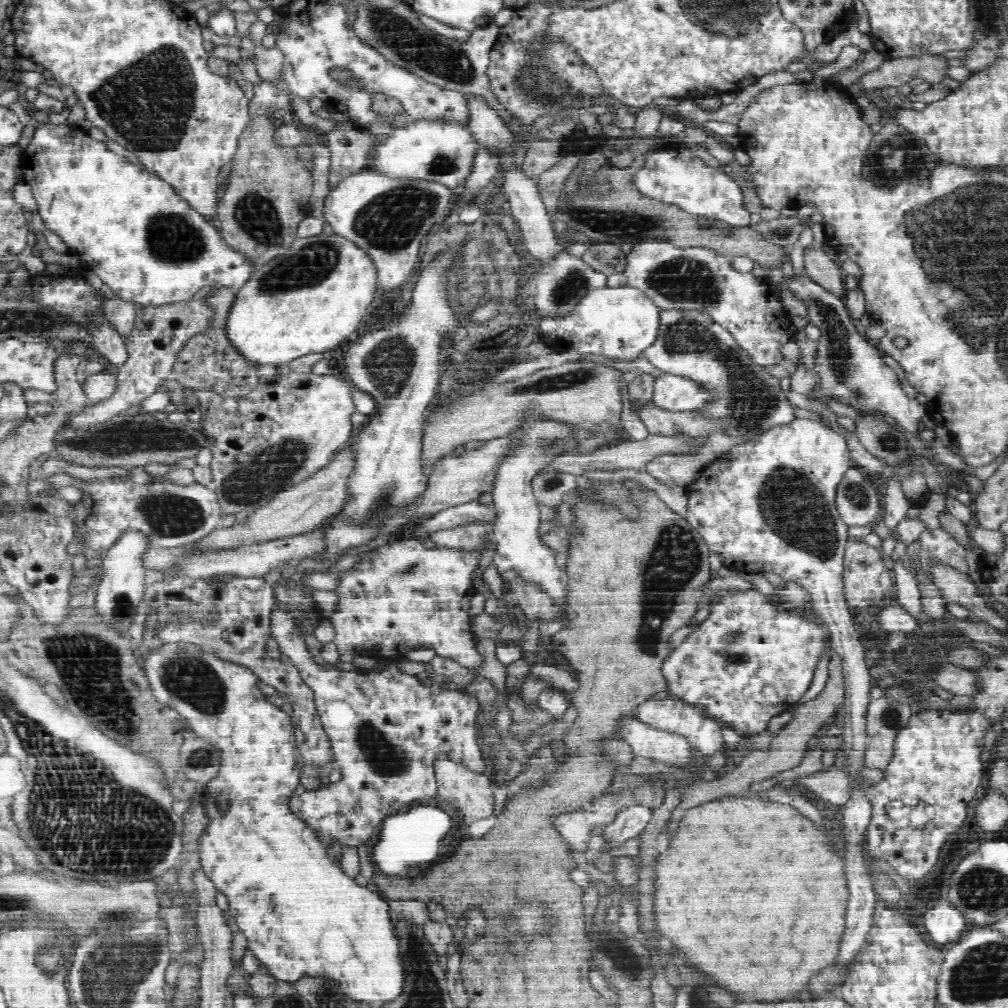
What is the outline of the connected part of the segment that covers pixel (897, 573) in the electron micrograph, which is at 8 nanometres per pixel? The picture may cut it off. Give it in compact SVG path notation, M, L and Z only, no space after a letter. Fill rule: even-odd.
M896 562L890 565L894 577L895 595L898 605L902 606L910 616L916 620L922 620L922 601L919 586L916 586L916 578L904 570L904 566L896 566Z

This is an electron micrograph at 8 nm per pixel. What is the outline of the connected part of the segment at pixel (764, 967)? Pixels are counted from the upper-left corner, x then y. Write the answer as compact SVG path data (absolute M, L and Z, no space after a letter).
M724 796L720 800L706 802L700 806L692 807L686 811L680 822L677 823L676 834L671 835L670 848L660 854L656 866L656 926L658 932L668 936L680 952L688 954L690 964L698 970L704 970L712 976L722 988L730 990L738 998L756 998L758 1002L780 1002L792 998L800 990L804 990L810 976L818 974L826 966L834 964L838 954L840 938L844 934L844 916L846 916L846 878L844 878L844 860L836 854L834 846L828 842L830 836L822 834L814 823L806 818L796 807L784 806L784 803L770 802L770 800L748 800L738 796Z

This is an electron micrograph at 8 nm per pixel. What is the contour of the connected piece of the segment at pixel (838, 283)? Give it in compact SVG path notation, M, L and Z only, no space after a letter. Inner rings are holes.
M808 246L804 250L804 269L808 276L837 297L844 297L847 288L844 272L825 251Z

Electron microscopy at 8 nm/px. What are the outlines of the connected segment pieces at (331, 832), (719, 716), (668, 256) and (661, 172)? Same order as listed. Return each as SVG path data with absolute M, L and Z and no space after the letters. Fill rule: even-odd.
M276 603L270 617L271 636L278 643L279 651L286 654L299 670L302 682L313 690L315 707L324 730L327 732L333 762L339 765L342 779L328 784L319 792L308 790L300 796L293 795L288 802L289 812L304 821L317 840L328 847L331 844L359 846L368 843L373 833L385 818L398 814L416 800L428 800L437 796L435 762L445 756L447 760L464 765L474 773L488 773L485 750L477 734L477 714L479 701L470 694L458 694L444 688L424 688L414 676L400 674L392 665L384 668L382 674L368 674L344 671L334 667L325 669L318 664L308 651L304 635L298 633L289 608Z
M786 581L783 588L778 588L775 590L777 594L778 604L773 604L769 602L764 594L754 591L732 591L722 594L722 600L717 604L713 604L712 610L708 617L702 621L696 630L690 632L688 636L680 643L676 650L673 650L666 661L663 662L663 674L667 679L667 692L673 698L682 699L684 702L688 702L691 705L697 705L708 716L717 719L722 724L729 725L740 735L755 735L756 733L761 733L767 730L767 724L772 716L776 716L781 712L786 712L791 710L795 705L798 704L800 698L804 696L806 690L811 685L812 677L814 672L816 672L816 666L822 658L822 654L826 652L825 648L831 646L830 629L824 624L818 624L815 621L808 620L801 613L801 609L806 609L806 611L813 611L813 607L809 605L807 594L805 594L804 589L796 582Z
M646 239L636 243L626 255L626 284L641 290L658 308L669 312L680 310L697 310L709 316L718 325L722 325L736 339L752 363L769 367L778 365L782 358L780 346L784 342L790 342L794 332L798 332L794 325L790 324L790 316L786 313L782 301L778 298L778 291L771 284L764 284L752 272L738 272L732 269L730 256L719 254L718 251L702 247L680 248L671 242Z
M661 146L647 152L644 166L635 176L636 188L644 195L675 204L695 214L721 220L730 226L749 226L750 213L742 205L742 189L728 174L708 166L688 148L668 150Z

